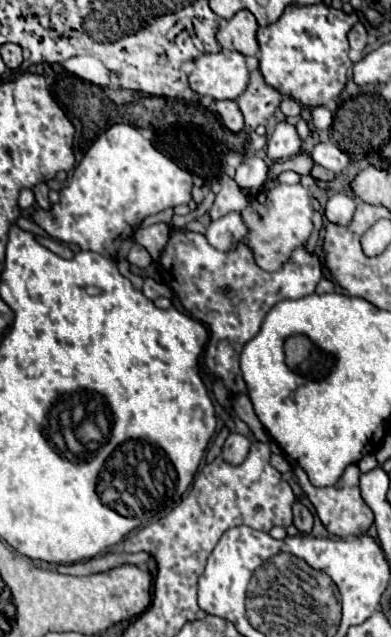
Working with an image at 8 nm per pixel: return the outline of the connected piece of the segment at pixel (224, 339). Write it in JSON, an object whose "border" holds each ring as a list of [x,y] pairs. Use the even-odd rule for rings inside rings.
{"border":[[[172,230],[170,232],[170,240],[164,248],[164,254],[160,256],[160,266],[164,270],[164,278],[166,278],[168,286],[174,290],[174,294],[178,296],[182,306],[186,310],[190,310],[190,314],[194,318],[208,324],[212,336],[210,336],[210,344],[206,348],[206,358],[204,358],[206,370],[212,376],[220,376],[232,394],[246,392],[242,372],[240,372],[240,352],[242,352],[244,344],[258,334],[260,324],[262,324],[264,316],[268,314],[268,310],[280,300],[296,300],[296,298],[312,294],[318,280],[322,278],[322,266],[320,266],[318,258],[314,254],[308,254],[304,250],[304,246],[294,250],[292,260],[286,262],[286,266],[282,270],[264,272],[262,268],[256,266],[254,256],[246,244],[240,244],[236,250],[230,250],[230,252],[220,252],[220,250],[212,248],[202,234],[196,234],[190,230]]]}

